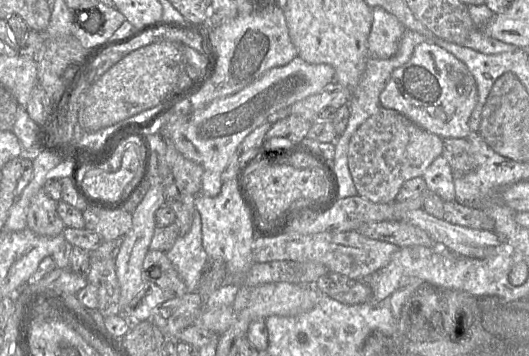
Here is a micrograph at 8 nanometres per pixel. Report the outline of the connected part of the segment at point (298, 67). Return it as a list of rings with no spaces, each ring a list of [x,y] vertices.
[[[299,56],[288,64],[274,67],[242,90],[212,101],[187,117],[170,120],[162,129],[163,139],[170,139],[175,148],[187,159],[204,168],[201,193],[215,197],[222,187],[221,174],[228,166],[237,147],[267,118],[297,101],[320,92],[335,80],[335,70],[329,64],[310,64]]]

